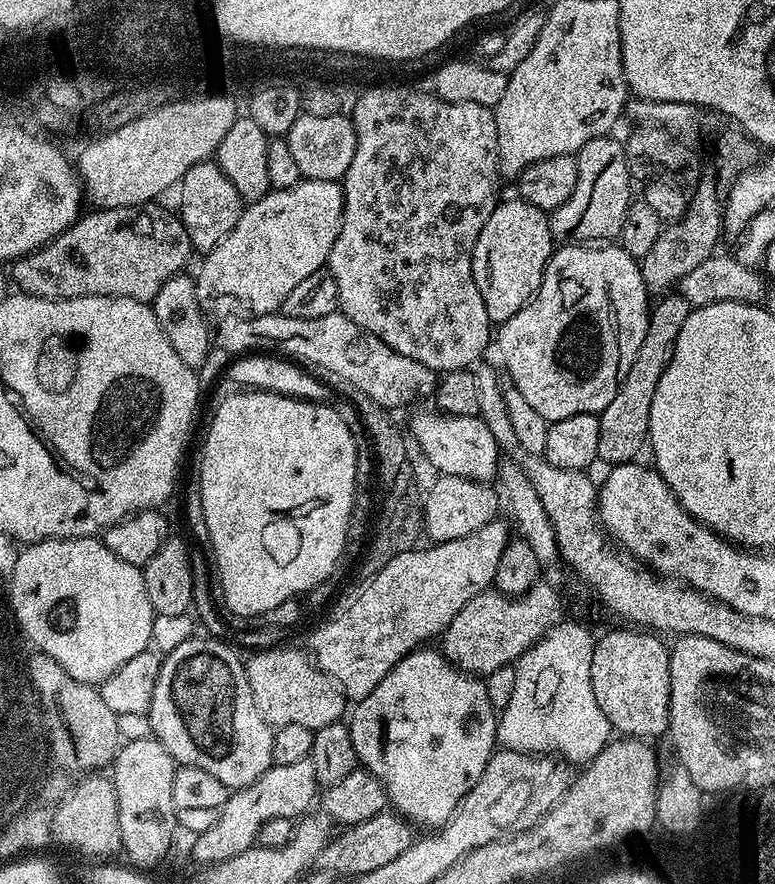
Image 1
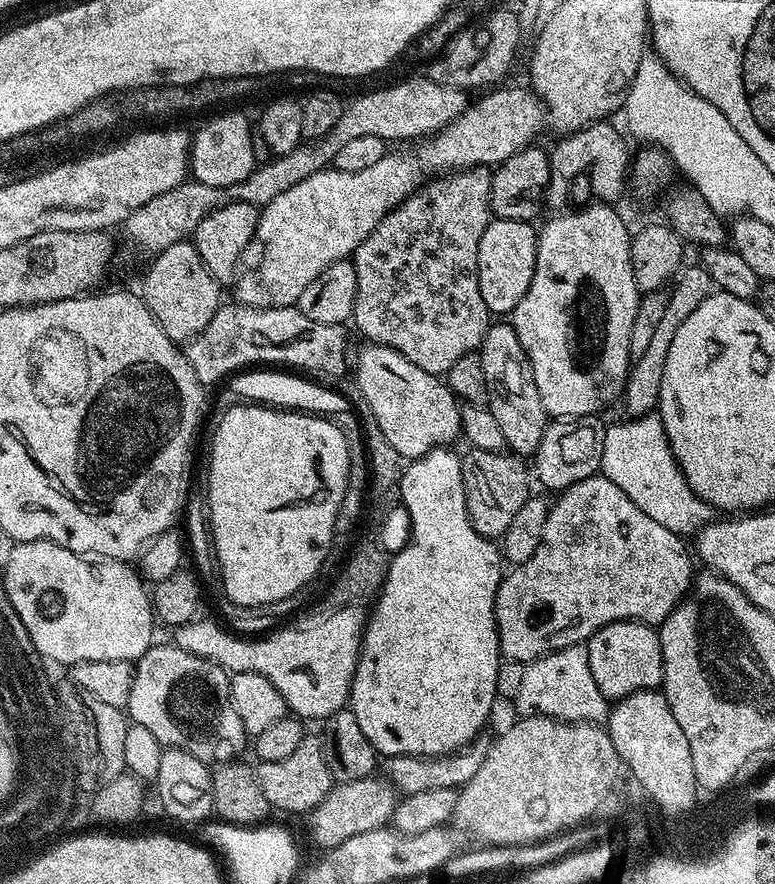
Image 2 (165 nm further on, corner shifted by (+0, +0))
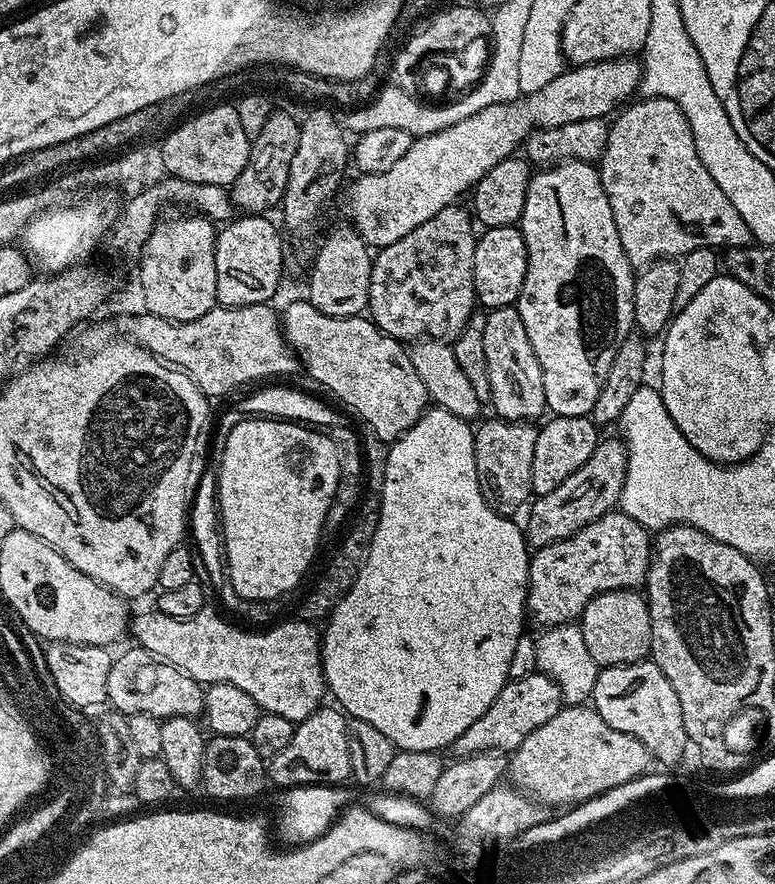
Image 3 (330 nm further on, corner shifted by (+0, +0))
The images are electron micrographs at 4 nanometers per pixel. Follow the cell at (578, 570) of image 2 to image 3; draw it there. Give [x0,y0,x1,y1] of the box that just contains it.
[526,510,654,629]

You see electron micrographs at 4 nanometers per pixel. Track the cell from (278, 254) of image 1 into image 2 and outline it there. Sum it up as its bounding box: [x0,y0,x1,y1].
[235,87,546,308]

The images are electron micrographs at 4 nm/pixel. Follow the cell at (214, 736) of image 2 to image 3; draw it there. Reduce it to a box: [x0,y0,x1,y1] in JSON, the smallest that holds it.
[106,646,204,721]

